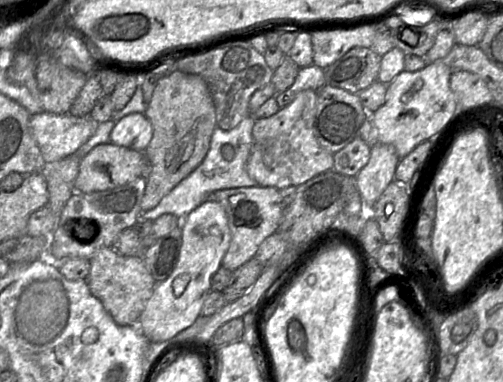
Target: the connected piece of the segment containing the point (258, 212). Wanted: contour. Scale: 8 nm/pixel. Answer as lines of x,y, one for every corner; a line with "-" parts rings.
259,184
217,190
207,195
206,201
220,203
227,214
231,240
221,265
232,272
252,259
262,242
277,230
285,208
280,189

